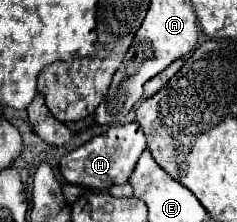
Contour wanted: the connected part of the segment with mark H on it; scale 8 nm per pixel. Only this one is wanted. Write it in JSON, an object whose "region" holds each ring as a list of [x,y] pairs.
{"region":[[[138,122],[110,126],[108,132],[100,134],[100,136],[92,138],[90,142],[78,146],[76,150],[64,154],[58,162],[60,176],[68,184],[78,184],[78,186],[94,188],[94,190],[106,190],[112,184],[124,184],[128,180],[128,176],[132,174],[144,148],[146,148],[146,136]]]}

